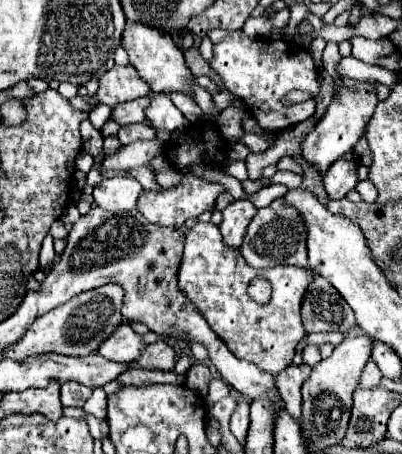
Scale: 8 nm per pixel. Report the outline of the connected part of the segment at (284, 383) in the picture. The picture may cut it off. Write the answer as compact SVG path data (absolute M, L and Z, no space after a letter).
M302 364L302 366L288 366L274 378L276 386L280 388L280 396L284 398L284 406L296 422L300 422L302 416L300 386L308 376L310 376L310 366Z

